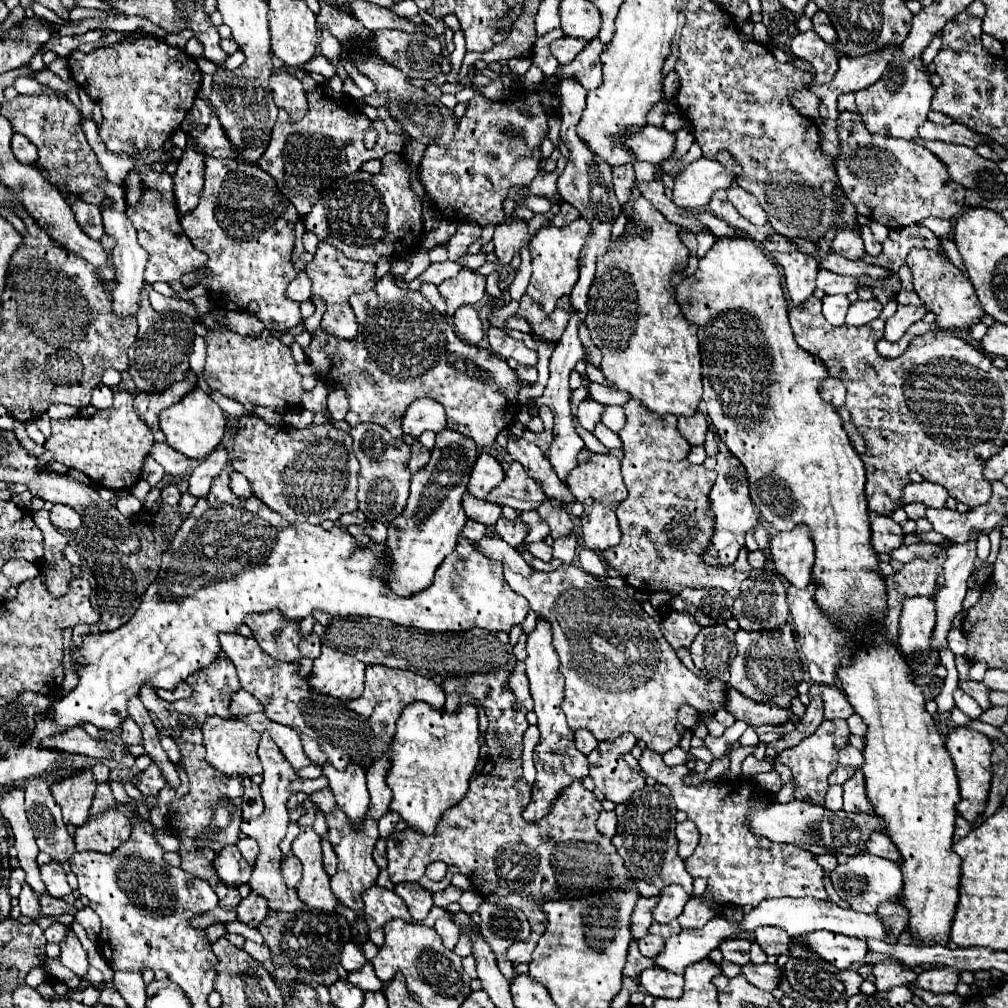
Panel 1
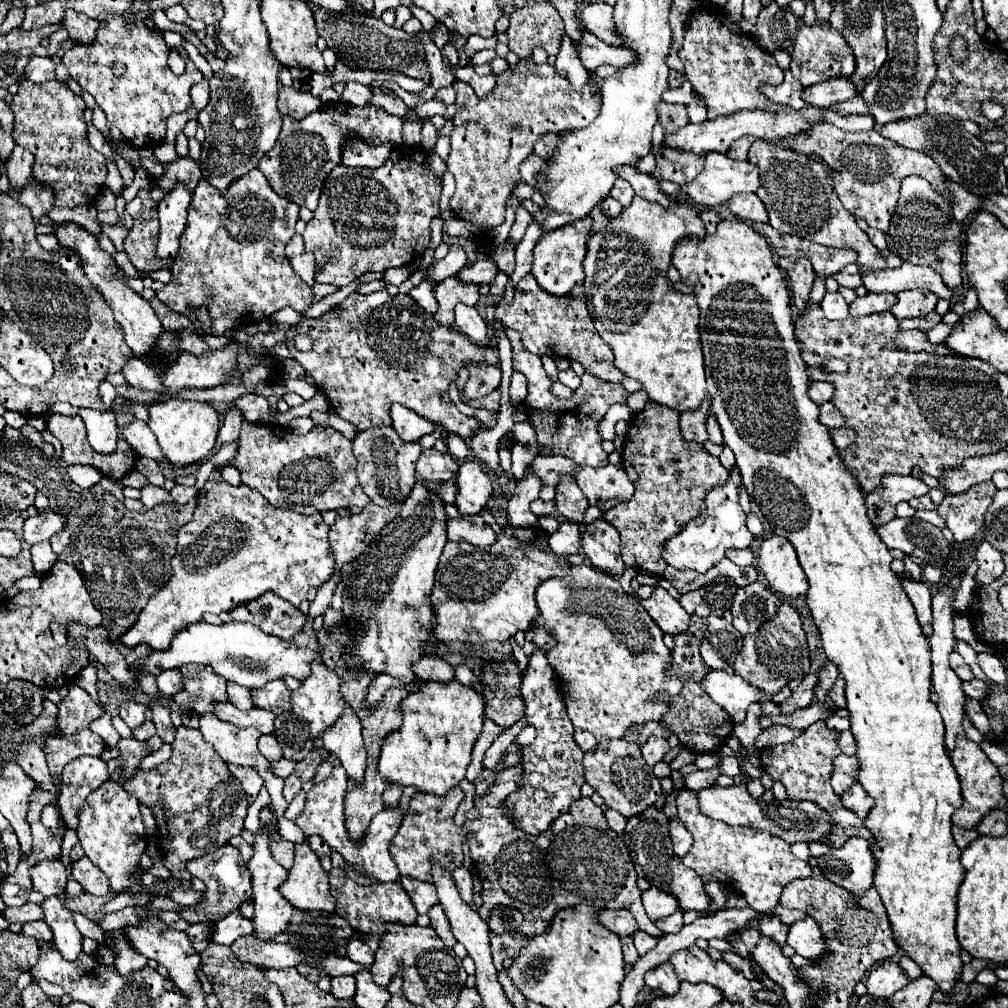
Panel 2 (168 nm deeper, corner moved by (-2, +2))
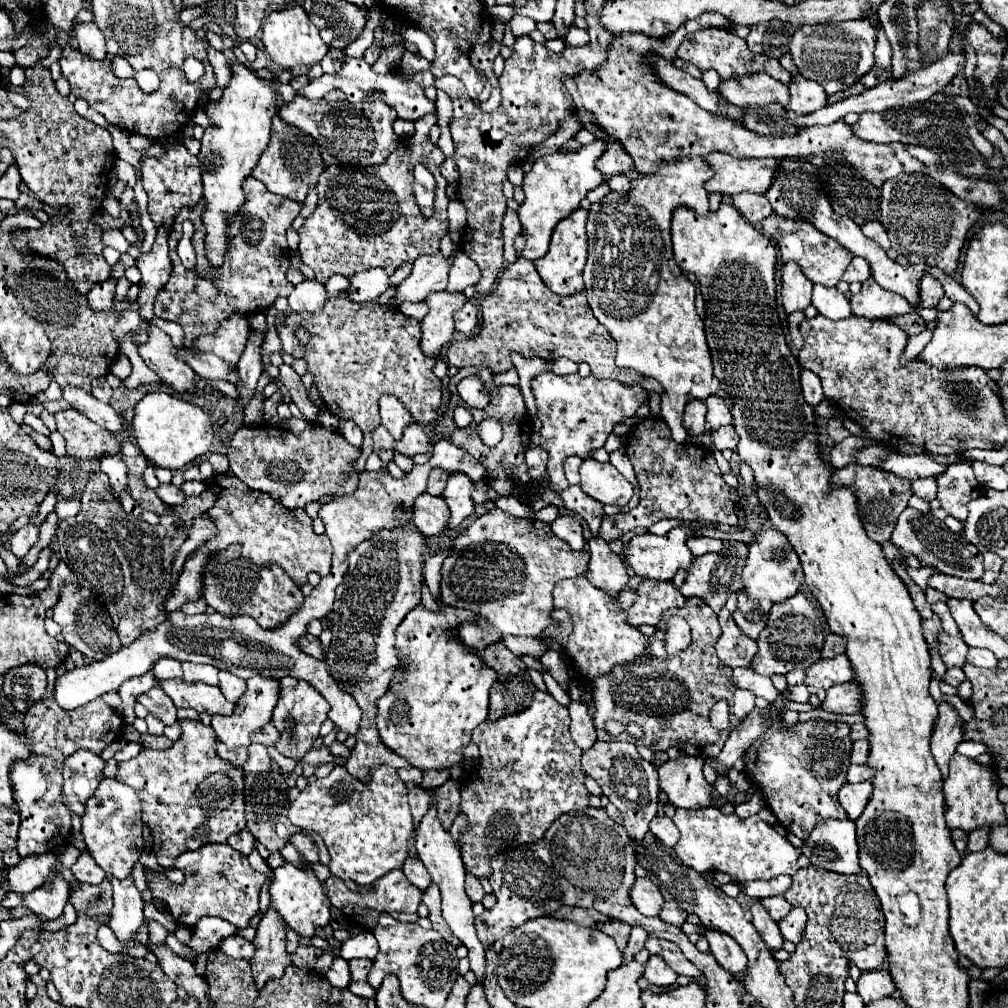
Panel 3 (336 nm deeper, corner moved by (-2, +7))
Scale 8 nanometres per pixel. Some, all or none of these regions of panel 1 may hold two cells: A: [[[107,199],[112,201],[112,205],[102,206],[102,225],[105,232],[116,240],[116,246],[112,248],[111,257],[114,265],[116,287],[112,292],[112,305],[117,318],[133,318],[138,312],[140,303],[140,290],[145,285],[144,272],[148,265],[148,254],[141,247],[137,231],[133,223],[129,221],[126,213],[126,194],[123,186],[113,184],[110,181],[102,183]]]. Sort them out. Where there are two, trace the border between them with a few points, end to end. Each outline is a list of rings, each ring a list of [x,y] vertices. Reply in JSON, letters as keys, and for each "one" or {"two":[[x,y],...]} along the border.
{"A":"one"}

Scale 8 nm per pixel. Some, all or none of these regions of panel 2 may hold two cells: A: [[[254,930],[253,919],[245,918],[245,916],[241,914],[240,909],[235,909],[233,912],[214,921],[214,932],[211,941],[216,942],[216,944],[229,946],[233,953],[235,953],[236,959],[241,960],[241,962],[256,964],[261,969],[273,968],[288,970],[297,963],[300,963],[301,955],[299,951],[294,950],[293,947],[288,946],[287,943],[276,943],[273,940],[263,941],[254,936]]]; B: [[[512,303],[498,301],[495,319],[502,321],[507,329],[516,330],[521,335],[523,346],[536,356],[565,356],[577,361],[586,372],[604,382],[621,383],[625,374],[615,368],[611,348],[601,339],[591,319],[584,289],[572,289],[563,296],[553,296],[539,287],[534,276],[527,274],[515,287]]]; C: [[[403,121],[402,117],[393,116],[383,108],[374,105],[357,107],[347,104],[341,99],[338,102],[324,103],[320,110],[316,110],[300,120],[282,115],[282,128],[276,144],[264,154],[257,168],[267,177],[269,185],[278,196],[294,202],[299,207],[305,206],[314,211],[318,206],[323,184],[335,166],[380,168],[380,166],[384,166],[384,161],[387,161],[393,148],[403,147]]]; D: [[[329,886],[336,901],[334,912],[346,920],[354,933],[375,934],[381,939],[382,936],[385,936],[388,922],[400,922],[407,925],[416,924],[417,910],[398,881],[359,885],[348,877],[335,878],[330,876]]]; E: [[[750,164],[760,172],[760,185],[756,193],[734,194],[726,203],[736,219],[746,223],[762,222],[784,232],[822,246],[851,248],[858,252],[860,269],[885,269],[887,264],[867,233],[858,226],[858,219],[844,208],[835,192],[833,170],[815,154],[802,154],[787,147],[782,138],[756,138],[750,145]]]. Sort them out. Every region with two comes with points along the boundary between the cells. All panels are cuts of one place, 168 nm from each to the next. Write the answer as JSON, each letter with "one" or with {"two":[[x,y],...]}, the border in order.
{"A":{"two":[[253,935],[241,935],[229,946]]},"B":"one","C":{"two":[[391,149],[386,144],[372,145],[361,139],[352,138],[341,152],[342,164]]},"D":"one","E":{"two":[[756,193],[766,210],[768,222]]}}

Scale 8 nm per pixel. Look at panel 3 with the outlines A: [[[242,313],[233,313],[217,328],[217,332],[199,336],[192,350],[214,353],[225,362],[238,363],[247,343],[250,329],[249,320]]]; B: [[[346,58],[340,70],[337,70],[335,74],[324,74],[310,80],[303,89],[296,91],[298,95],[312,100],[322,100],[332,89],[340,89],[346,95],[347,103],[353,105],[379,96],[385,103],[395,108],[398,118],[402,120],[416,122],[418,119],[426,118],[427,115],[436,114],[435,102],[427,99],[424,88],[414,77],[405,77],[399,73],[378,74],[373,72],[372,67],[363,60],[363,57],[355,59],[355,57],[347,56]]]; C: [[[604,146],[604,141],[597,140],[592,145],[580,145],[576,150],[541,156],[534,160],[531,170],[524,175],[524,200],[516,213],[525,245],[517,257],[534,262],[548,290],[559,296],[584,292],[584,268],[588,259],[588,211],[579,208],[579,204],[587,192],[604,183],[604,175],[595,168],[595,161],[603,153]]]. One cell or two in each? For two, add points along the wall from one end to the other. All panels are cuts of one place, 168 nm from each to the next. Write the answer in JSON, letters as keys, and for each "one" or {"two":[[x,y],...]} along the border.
{"A":"one","B":"one","C":{"two":[[578,208],[572,210],[553,229],[546,252],[533,261]]}}

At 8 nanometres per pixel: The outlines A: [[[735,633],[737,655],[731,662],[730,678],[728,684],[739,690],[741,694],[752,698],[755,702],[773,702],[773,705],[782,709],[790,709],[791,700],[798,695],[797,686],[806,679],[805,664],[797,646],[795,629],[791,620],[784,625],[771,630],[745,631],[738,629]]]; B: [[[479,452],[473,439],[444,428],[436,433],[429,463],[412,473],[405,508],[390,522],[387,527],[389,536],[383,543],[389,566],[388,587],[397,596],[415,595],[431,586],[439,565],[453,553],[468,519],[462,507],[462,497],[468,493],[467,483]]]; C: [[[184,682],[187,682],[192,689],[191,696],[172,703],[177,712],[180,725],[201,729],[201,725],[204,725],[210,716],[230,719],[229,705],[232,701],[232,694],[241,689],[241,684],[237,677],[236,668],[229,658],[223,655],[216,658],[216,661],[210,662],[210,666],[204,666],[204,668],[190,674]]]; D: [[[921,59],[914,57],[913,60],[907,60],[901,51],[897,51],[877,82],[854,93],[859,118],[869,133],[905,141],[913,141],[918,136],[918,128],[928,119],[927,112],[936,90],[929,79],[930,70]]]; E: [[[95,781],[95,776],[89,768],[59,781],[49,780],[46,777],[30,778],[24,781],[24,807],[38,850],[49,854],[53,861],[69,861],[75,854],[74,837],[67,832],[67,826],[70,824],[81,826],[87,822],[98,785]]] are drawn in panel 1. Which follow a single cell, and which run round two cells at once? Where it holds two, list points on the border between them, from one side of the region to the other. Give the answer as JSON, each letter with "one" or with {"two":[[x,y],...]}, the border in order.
{"A":"one","B":"one","C":"one","D":"one","E":{"two":[[51,780],[49,789],[60,808],[61,818],[67,825]]}}

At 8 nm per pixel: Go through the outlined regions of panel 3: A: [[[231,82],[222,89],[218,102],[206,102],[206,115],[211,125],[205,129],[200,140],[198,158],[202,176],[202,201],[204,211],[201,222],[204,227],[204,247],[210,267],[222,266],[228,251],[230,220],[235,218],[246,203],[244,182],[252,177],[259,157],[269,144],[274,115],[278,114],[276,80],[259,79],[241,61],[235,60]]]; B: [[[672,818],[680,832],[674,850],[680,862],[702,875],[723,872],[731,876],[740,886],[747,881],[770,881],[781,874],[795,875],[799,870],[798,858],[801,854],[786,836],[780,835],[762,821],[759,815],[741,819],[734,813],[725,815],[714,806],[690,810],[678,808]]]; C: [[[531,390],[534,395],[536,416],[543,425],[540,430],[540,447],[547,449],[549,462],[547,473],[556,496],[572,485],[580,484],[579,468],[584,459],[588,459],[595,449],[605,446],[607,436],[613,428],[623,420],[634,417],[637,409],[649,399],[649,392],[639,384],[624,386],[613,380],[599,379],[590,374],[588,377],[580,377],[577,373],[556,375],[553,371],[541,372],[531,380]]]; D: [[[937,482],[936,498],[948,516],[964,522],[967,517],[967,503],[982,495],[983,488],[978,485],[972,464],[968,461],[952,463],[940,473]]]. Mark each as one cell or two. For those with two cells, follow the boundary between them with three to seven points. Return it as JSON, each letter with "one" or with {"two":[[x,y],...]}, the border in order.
{"A":"one","B":"one","C":{"two":[[583,459],[577,454],[572,454],[563,461],[562,472],[569,485]]},"D":"one"}

